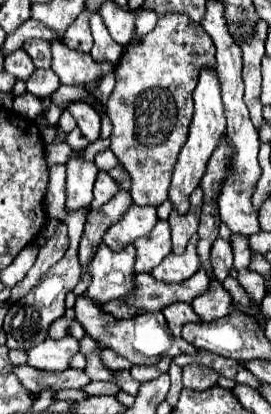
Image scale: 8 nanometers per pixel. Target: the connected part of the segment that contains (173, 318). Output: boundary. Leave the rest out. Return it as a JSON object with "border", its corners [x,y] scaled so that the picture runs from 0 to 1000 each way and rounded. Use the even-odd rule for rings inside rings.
{"border":[[[631,734],[601,749],[601,763],[616,768],[624,797],[646,816],[668,816],[668,792],[690,778],[742,778],[742,768],[720,758],[705,734]]]}

